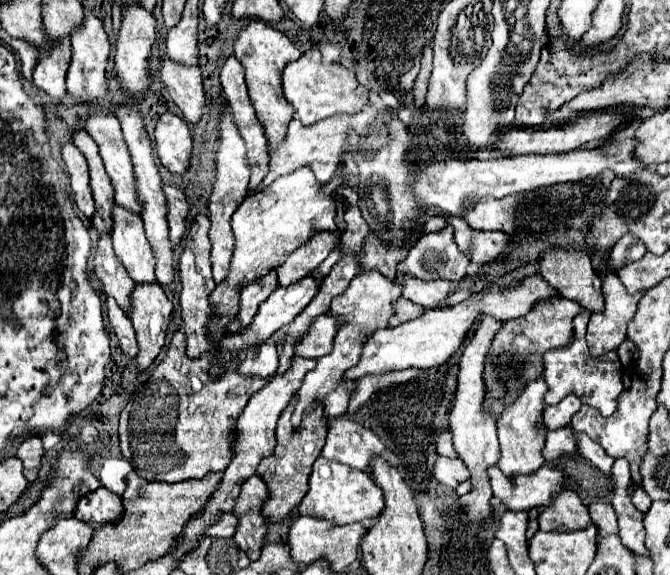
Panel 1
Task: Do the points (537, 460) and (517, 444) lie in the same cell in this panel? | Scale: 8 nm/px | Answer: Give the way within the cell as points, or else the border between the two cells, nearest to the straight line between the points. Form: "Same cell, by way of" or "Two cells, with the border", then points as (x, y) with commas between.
Same cell, by way of (527, 447)

